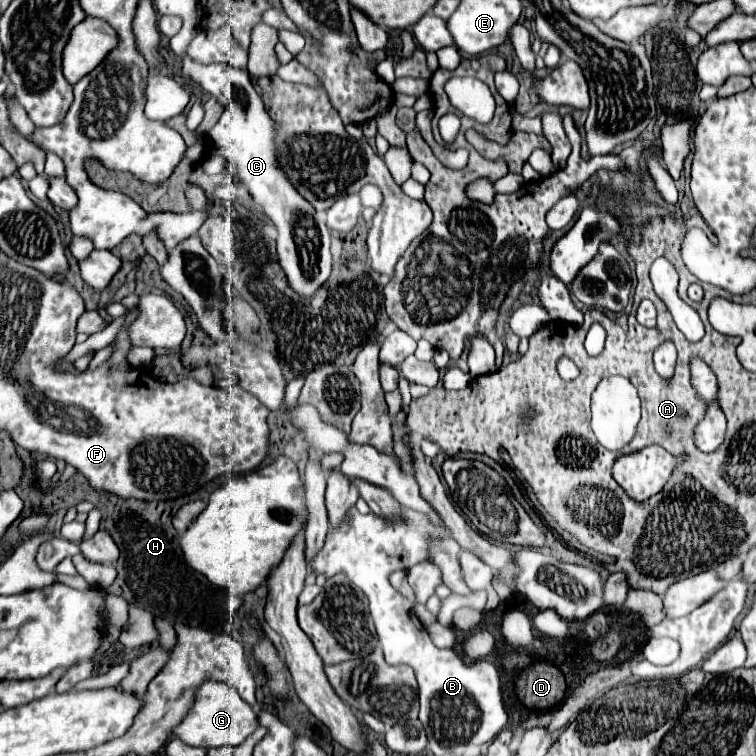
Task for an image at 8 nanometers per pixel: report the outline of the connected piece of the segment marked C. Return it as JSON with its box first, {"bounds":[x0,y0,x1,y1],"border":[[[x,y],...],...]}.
{"bounds":[184,56,332,296],"border":[[[184,56],[184,72],[200,84],[200,88],[226,108],[220,122],[214,126],[214,152],[224,156],[236,180],[246,186],[252,200],[262,208],[262,212],[270,218],[270,222],[278,230],[278,262],[282,270],[286,270],[290,288],[294,288],[302,296],[314,294],[322,282],[330,276],[332,270],[332,254],[330,254],[330,230],[326,222],[302,194],[294,188],[286,172],[278,162],[278,146],[276,146],[276,122],[264,108],[260,94],[254,90],[250,82],[250,74],[246,70],[234,70],[226,64],[208,64],[198,66]]]}

